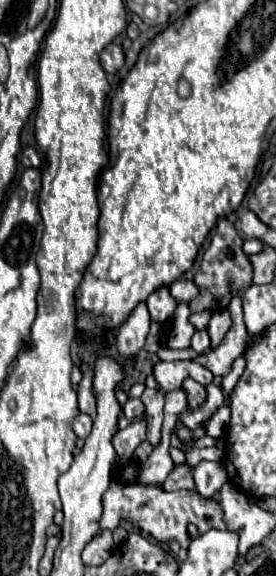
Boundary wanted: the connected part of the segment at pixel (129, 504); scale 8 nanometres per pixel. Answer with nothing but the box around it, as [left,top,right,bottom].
[101,480,225,548]

